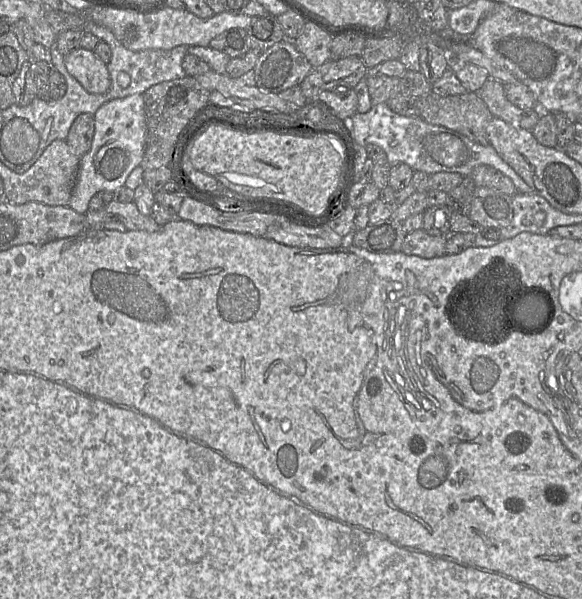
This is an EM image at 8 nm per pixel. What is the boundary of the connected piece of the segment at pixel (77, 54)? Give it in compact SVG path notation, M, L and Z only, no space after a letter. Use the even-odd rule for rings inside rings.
M78 47L63 56L67 71L91 94L104 94L111 87L105 64L93 51Z

